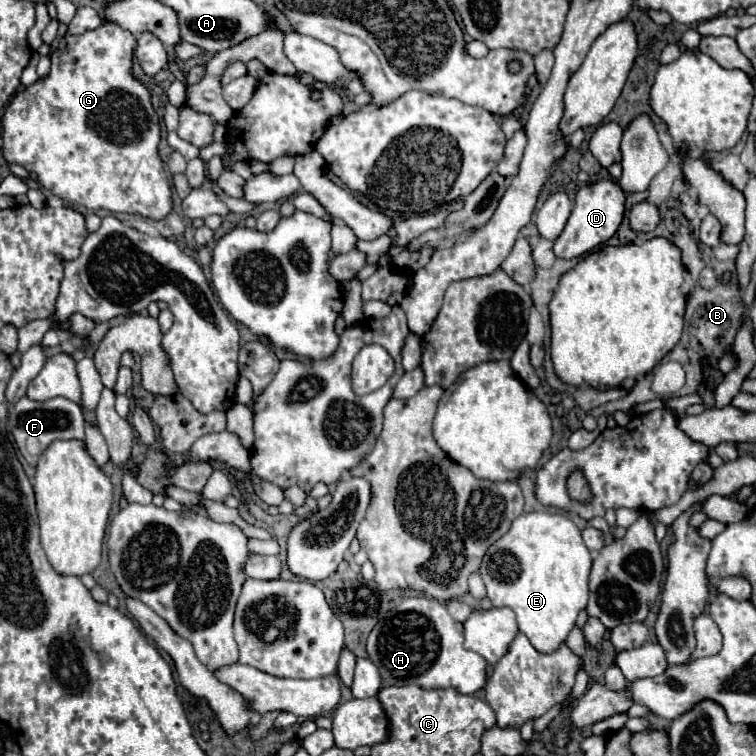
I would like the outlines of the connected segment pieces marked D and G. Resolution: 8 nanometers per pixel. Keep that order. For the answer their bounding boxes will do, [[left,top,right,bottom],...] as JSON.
[[554,180,626,260],[2,22,172,220]]

